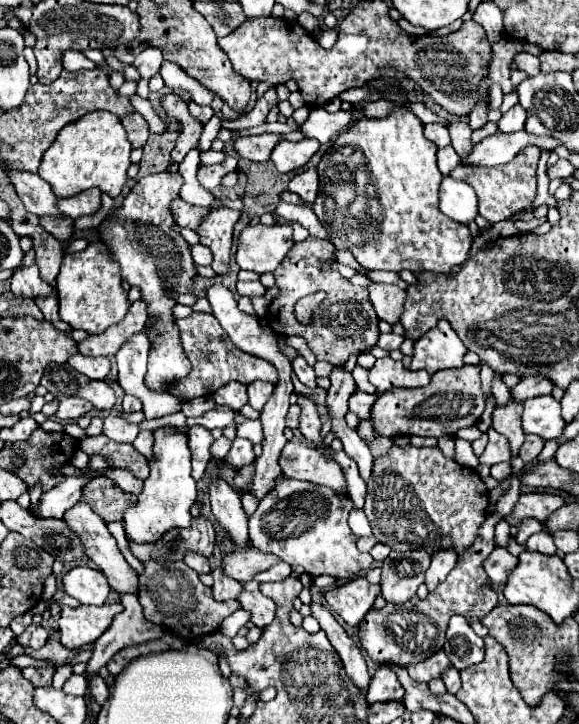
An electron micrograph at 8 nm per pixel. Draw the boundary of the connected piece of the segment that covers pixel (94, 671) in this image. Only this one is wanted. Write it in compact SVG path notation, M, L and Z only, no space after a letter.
M120 595L120 603L124 605L124 611L112 621L108 633L104 633L104 637L94 643L92 657L86 669L88 677L98 675L98 671L106 667L106 663L114 657L112 653L120 651L122 647L160 639L166 633L164 627L160 629L160 625L154 625L144 617L136 595Z

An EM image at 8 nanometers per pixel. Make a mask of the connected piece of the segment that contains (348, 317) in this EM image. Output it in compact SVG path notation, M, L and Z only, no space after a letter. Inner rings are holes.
M308 237L302 243L294 243L292 253L282 261L280 269L274 271L276 287L280 295L272 299L268 305L268 325L278 335L298 335L304 337L308 347L314 351L318 361L328 361L332 365L346 363L350 355L368 351L378 341L378 317L368 299L368 291L364 287L354 287L348 279L344 279L338 271L322 269L322 263L334 257L334 245L326 239ZM316 291L324 291L326 299L314 313L312 323L300 323L294 313L294 305L298 299L312 295Z

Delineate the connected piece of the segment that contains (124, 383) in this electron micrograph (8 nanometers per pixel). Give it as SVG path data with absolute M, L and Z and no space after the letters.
M146 329L132 335L130 341L126 341L124 349L116 353L118 359L118 383L126 393L134 393L136 389L148 389L144 385L146 375L146 359L150 351L150 341Z

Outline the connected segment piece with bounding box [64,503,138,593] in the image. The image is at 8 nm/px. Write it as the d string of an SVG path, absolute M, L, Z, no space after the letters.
M80 503L76 507L72 507L66 515L64 521L68 523L68 527L82 537L82 545L84 545L84 553L88 555L88 559L92 559L96 563L96 567L108 577L108 583L114 591L118 593L136 593L138 591L138 575L134 573L134 569L126 563L126 559L122 557L122 553L116 547L116 539L110 535L110 531L106 529L106 523L86 505Z

